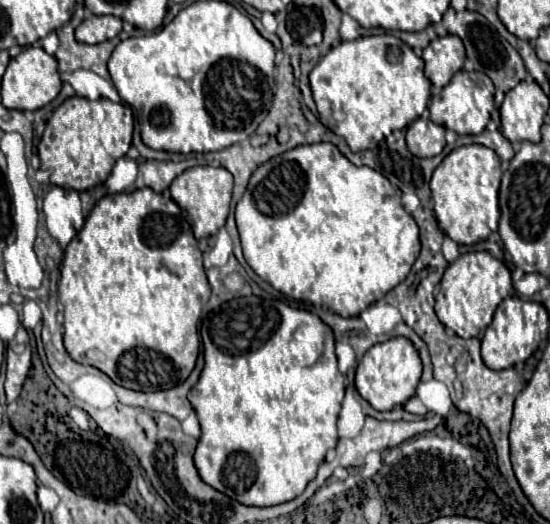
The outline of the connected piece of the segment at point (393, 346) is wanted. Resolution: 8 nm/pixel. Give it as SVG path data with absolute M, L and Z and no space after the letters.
M398 336L398 338L390 338L388 342L372 346L364 354L356 370L356 390L364 400L370 402L372 408L386 412L392 410L394 406L406 404L406 400L414 396L416 386L420 382L420 374L422 374L422 362L418 350L410 340Z

